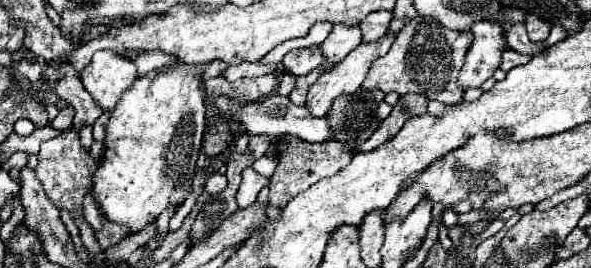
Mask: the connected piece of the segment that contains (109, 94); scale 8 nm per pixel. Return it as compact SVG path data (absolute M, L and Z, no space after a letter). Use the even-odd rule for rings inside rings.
M96 51L92 63L80 73L84 89L102 111L112 111L120 95L138 77L136 65L112 51Z

